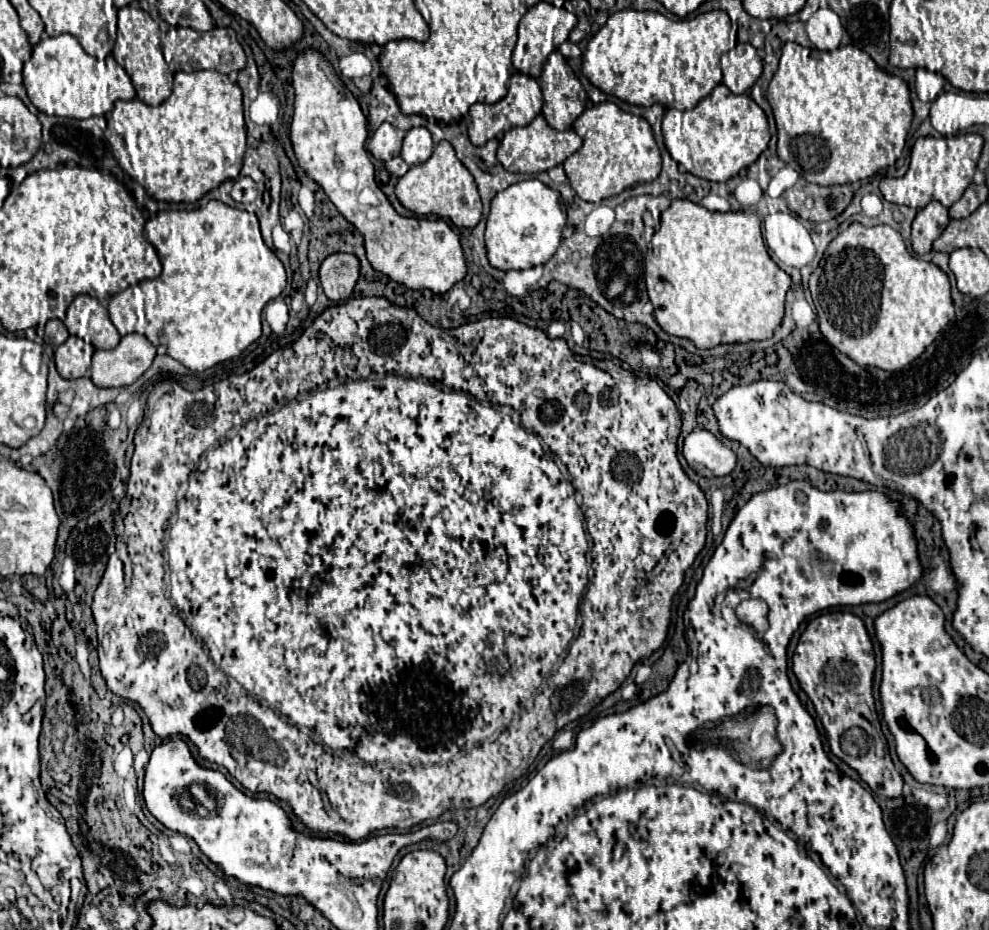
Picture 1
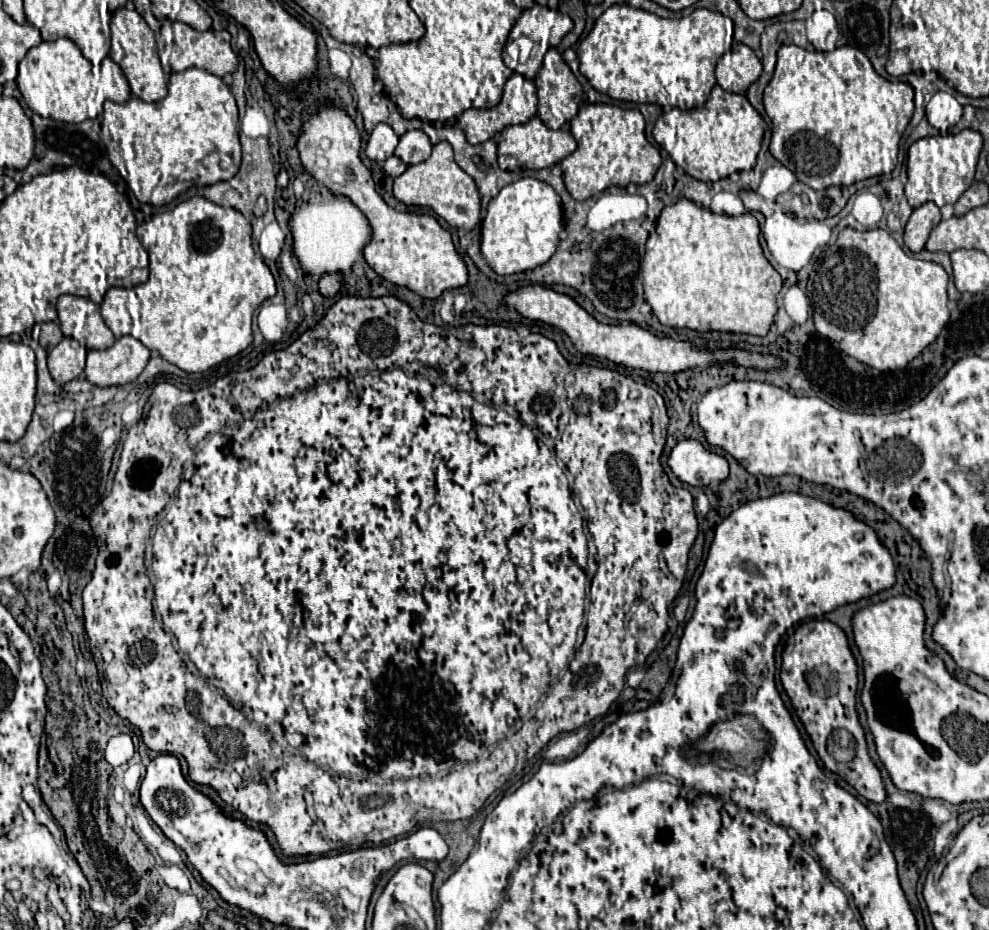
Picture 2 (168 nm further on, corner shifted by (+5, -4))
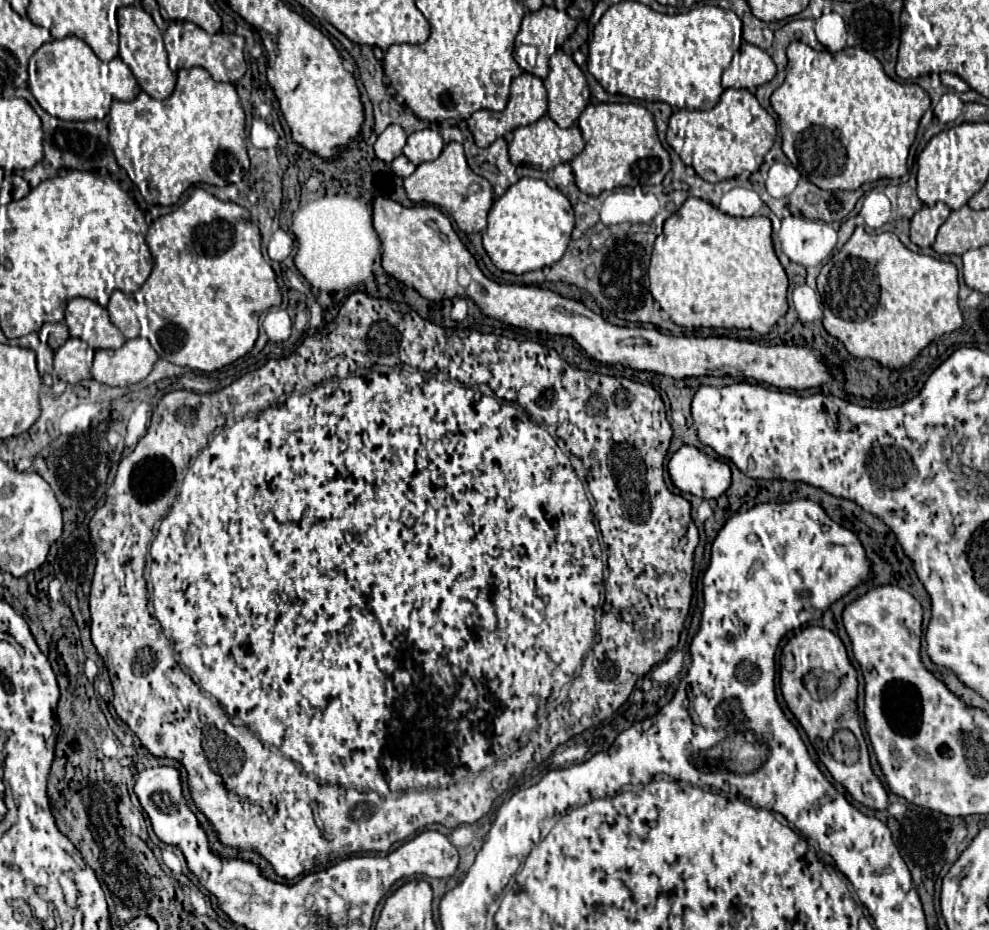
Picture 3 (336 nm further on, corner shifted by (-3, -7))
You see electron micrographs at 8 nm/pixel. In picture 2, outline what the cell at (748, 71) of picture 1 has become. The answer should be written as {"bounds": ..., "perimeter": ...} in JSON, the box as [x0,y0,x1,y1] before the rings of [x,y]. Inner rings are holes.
{"bounds":[716,43,760,93],"perimeter":[[[744,43],[732,45],[716,65],[718,85],[730,93],[746,93],[746,89],[760,77],[760,73],[760,59]]]}

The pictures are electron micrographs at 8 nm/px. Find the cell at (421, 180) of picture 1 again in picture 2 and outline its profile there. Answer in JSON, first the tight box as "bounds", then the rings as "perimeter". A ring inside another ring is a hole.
{"bounds":[394,141,480,229],"perimeter":[[[440,141],[434,145],[432,155],[418,165],[410,165],[400,177],[394,179],[394,197],[406,205],[432,209],[438,217],[442,217],[454,229],[474,229],[480,225],[480,193],[474,179],[462,171],[452,153],[452,145],[448,141]]]}

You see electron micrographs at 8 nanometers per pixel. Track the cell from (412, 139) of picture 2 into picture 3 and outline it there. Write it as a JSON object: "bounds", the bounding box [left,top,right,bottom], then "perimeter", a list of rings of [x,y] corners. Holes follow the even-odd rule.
{"bounds":[404,128,444,166],"perimeter":[[[430,128],[414,132],[408,136],[408,142],[404,146],[404,154],[418,166],[422,162],[436,160],[444,148],[442,136]]]}

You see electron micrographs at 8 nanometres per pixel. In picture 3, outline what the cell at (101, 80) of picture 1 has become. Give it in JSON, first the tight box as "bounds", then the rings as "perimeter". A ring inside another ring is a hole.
{"bounds":[28,36,140,120],"perimeter":[[[76,36],[44,44],[28,63],[28,88],[38,104],[54,118],[64,120],[102,120],[113,100],[130,102],[140,86],[128,66],[116,56],[104,64],[92,48]]]}

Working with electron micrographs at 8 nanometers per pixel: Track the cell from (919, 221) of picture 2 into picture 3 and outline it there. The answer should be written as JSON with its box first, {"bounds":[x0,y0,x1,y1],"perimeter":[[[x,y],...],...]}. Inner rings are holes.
{"bounds":[910,202,950,248],"perimeter":[[[942,202],[920,208],[910,222],[910,240],[920,248],[932,246],[938,228],[948,220],[948,216],[950,216],[950,208]]]}

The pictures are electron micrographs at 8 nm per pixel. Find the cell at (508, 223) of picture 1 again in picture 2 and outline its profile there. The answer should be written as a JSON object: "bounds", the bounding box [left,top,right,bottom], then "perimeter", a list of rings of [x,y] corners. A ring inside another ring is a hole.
{"bounds":[480,177,564,275],"perimeter":[[[522,177],[506,187],[488,203],[482,221],[480,253],[498,275],[512,275],[544,265],[556,251],[560,231],[564,229],[562,201],[558,193],[544,181]]]}

